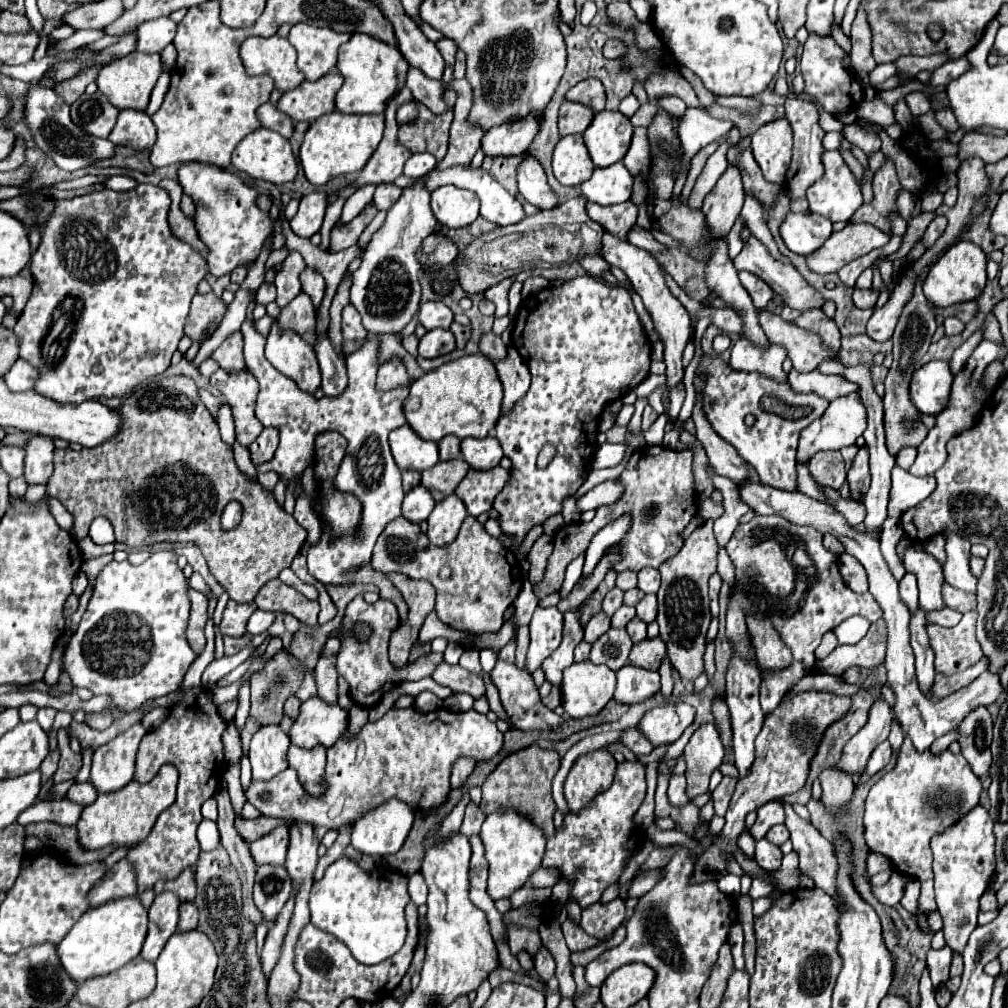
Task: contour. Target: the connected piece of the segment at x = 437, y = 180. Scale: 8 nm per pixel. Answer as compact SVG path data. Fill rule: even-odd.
M452 166L452 168L446 168L446 170L438 170L434 168L426 180L424 180L424 188L428 192L440 188L440 186L446 186L446 184L452 184L452 186L458 186L458 188L466 188L466 190L472 190L478 198L480 198L480 216L484 216L486 220L498 224L498 226L508 226L508 224L516 224L522 220L524 216L524 210L522 210L522 204L510 194L506 192L506 188L502 188L498 184L498 180L482 170L482 168L472 168L472 166Z

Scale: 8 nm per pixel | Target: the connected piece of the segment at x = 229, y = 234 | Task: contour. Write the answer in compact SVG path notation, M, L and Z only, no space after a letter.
M188 162L182 164L176 174L184 194L190 196L196 204L194 226L198 238L208 248L208 268L212 276L220 278L224 274L232 274L238 266L252 264L268 238L272 238L270 250L280 250L286 244L282 232L282 214L278 214L274 220L270 212L260 210L256 204L258 190L248 186L238 172L200 162Z

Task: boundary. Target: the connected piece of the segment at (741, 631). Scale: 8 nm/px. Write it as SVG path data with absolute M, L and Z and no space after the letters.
M754 516L748 524L740 524L734 530L726 552L736 568L736 590L730 596L726 616L728 640L742 656L750 656L754 646L744 622L746 610L758 614L758 618L770 618L794 654L790 668L774 674L762 670L760 704L766 714L780 704L788 686L802 680L814 668L814 650L828 630L854 614L870 622L882 616L882 608L870 592L856 594L844 584L838 556L822 546L822 532L812 526L798 526L780 516Z

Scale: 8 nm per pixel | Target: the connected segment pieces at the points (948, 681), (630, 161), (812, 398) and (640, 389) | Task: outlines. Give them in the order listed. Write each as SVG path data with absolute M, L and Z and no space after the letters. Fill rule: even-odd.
M982 658L980 662L976 662L974 666L966 668L964 672L958 672L958 674L952 674L952 676L942 676L942 674L936 674L934 678L934 686L932 686L932 694L934 698L944 698L944 696L950 696L952 692L968 686L974 678L978 678L982 672L986 670L986 658Z
M634 128L634 136L632 136L630 150L626 152L626 156L624 156L622 162L632 172L632 176L638 176L650 164L650 156L648 156L648 136L646 136L646 130L644 128Z
M702 354L696 374L706 376L706 380L712 380L706 382L706 388L702 390L702 402L704 402L702 406L704 406L704 416L708 418L714 432L738 450L738 454L756 470L762 484L786 492L796 492L798 490L798 480L796 480L798 436L812 420L824 414L830 402L818 394L796 394L788 382L776 382L772 378L766 378L764 374L734 370L722 358L714 358L708 354ZM762 396L778 396L784 402L792 402L792 406L812 406L812 414L800 420L784 420L776 414L762 410L760 406ZM750 412L756 416L756 424L752 428L744 424L744 416Z
M649 373L649 375L635 388L635 392L638 397L648 397L654 389L663 385L667 386L665 374L655 375Z

